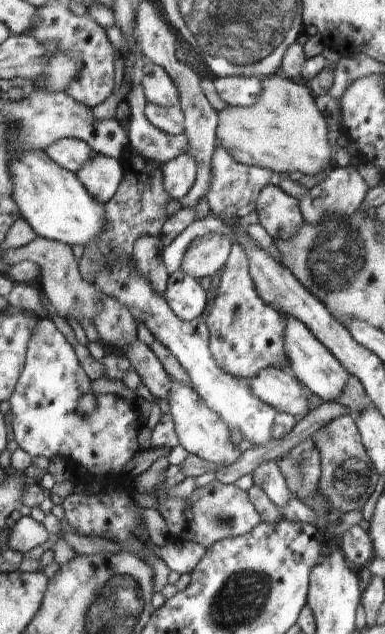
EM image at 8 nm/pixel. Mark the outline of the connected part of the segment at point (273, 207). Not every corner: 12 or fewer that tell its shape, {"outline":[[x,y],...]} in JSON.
{"outline":[[271,182],[255,211],[272,239],[303,226],[299,201]]}

